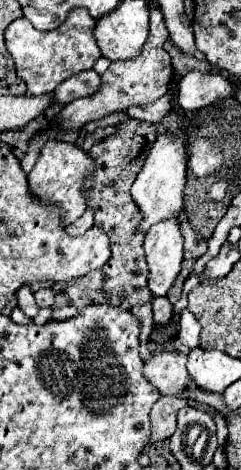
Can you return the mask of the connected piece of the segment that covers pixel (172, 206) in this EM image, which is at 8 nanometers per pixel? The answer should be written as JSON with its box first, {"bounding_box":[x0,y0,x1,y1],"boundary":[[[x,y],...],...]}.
{"bounding_box":[130,130,188,232],"boundary":[[[164,130],[158,140],[154,142],[144,168],[140,170],[138,178],[134,180],[130,194],[134,202],[144,210],[144,232],[160,220],[172,218],[182,210],[182,198],[184,198],[184,184],[186,184],[186,164],[188,164],[188,150],[186,150],[186,138],[182,134],[176,134],[174,130]]]}

